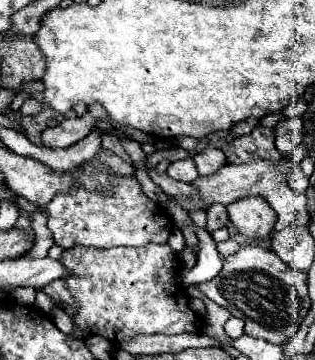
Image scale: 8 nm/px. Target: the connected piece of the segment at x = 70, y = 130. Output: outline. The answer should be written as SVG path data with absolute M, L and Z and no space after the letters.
M95 104L89 106L89 112L83 118L69 118L47 128L41 136L41 144L45 148L69 148L83 140L97 120L107 120L107 116L103 116L103 108Z

